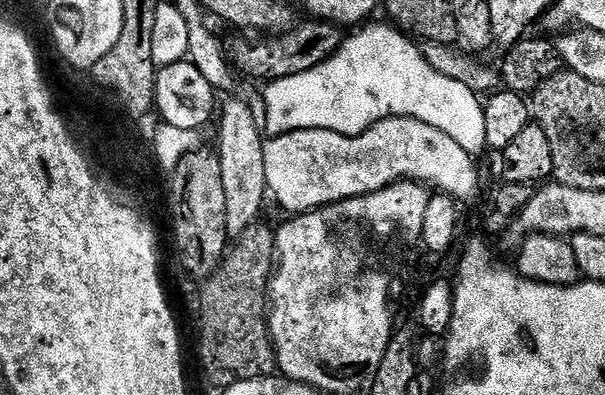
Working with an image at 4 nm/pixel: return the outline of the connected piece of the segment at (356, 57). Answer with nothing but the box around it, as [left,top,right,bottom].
[264,23,486,156]

